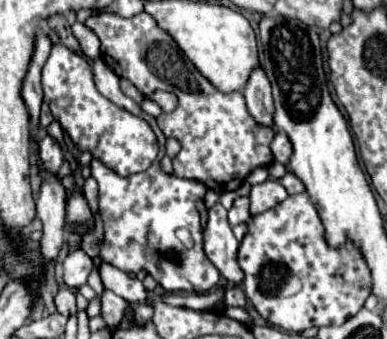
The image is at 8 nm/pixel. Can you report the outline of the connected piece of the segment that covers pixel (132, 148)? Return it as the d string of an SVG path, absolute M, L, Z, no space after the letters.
M54 44L48 62L42 68L44 102L48 102L52 116L70 134L78 150L90 150L94 158L102 160L120 176L146 170L158 154L158 144L152 128L130 112L114 106L94 86L90 62L84 56L70 52L62 44Z

